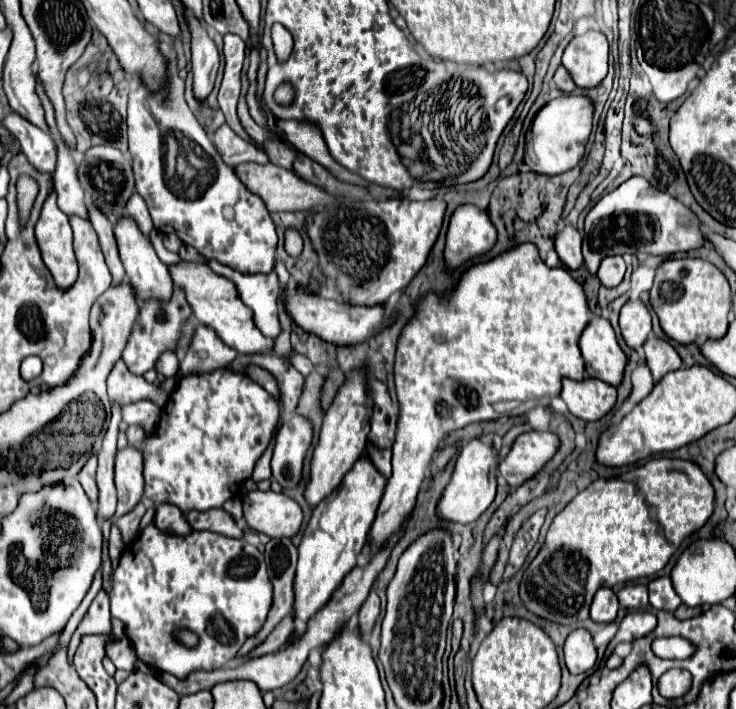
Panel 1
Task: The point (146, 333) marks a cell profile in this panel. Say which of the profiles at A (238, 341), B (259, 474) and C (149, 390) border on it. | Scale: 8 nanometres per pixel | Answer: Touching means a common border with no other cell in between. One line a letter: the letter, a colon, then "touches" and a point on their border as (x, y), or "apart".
A: touches (185, 298)
B: apart
C: touches (128, 369)

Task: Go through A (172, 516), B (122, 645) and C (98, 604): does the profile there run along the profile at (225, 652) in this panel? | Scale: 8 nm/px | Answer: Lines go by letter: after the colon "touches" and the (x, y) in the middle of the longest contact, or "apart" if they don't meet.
A: touches (169, 533)
B: touches (133, 647)
C: touches (109, 605)

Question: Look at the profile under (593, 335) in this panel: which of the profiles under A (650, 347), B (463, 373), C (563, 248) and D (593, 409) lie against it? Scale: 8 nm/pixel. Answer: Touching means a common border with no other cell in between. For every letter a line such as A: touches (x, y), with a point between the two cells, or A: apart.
A: apart
B: touches (580, 349)
C: apart
D: touches (602, 380)

